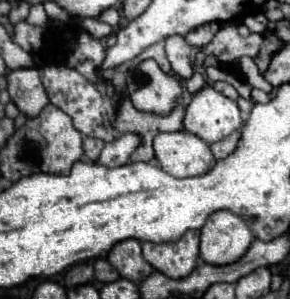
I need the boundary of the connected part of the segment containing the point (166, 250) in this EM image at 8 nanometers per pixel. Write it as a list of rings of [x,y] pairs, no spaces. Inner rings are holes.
[[[186,231],[174,243],[142,243],[142,255],[156,271],[180,279],[194,269],[198,259],[198,243],[198,233]]]

